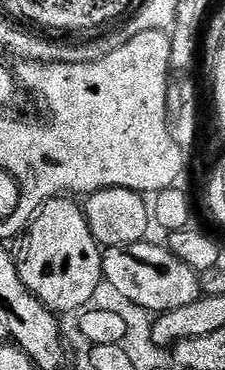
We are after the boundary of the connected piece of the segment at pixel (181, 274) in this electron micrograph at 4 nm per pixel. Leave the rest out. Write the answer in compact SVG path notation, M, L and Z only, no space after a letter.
M143 241L132 245L107 247L102 252L103 280L118 295L146 311L161 313L192 305L200 298L198 289L199 272L191 269L180 257L170 252L169 246Z

